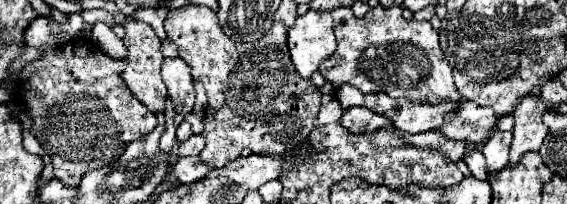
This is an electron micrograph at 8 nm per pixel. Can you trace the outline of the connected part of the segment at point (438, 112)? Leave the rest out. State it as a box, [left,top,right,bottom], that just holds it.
[337,84,461,134]

